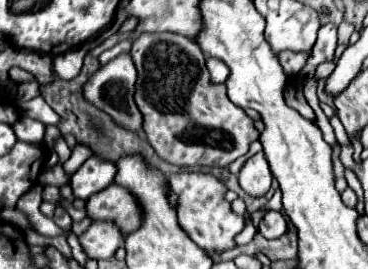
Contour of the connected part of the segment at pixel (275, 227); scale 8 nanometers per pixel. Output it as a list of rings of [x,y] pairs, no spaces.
[[[267,210],[263,220],[259,222],[259,232],[265,238],[279,238],[281,234],[285,234],[287,232],[287,222],[285,222],[283,214],[275,212],[275,210]]]

